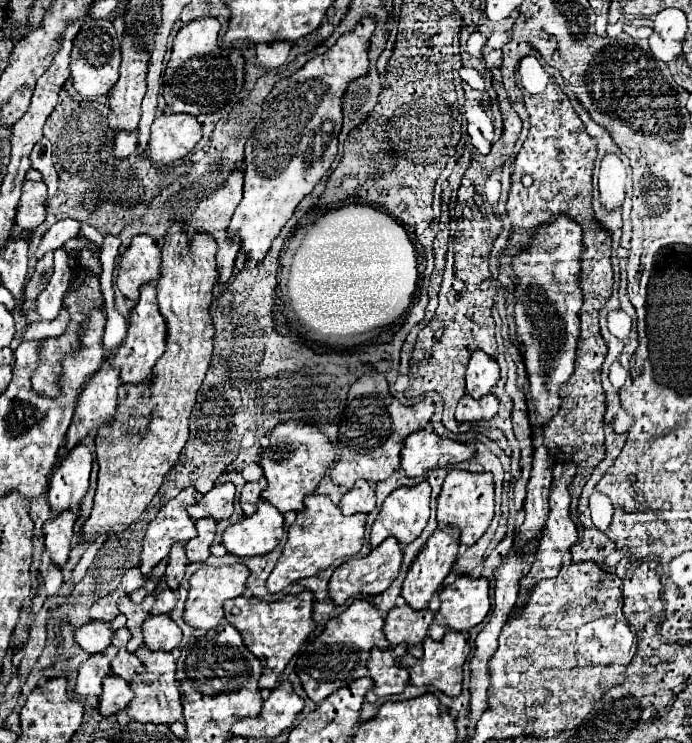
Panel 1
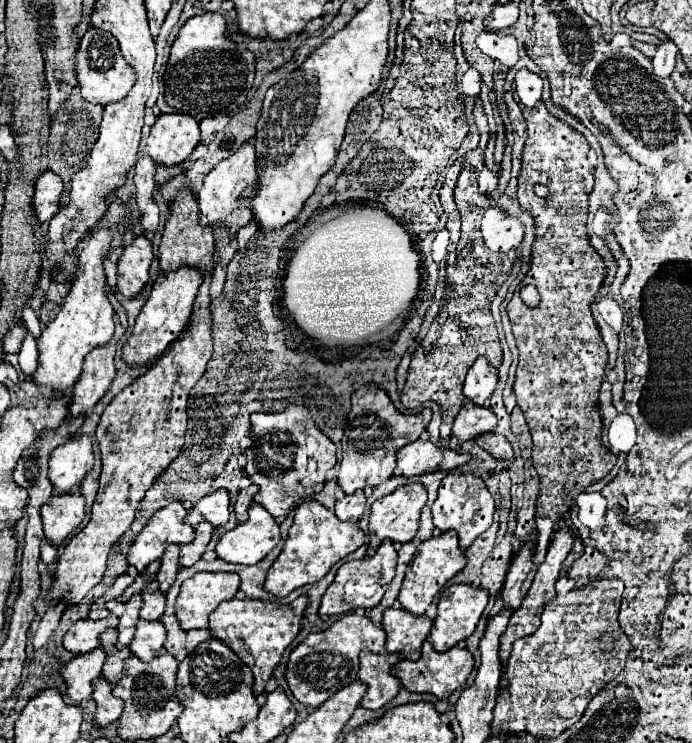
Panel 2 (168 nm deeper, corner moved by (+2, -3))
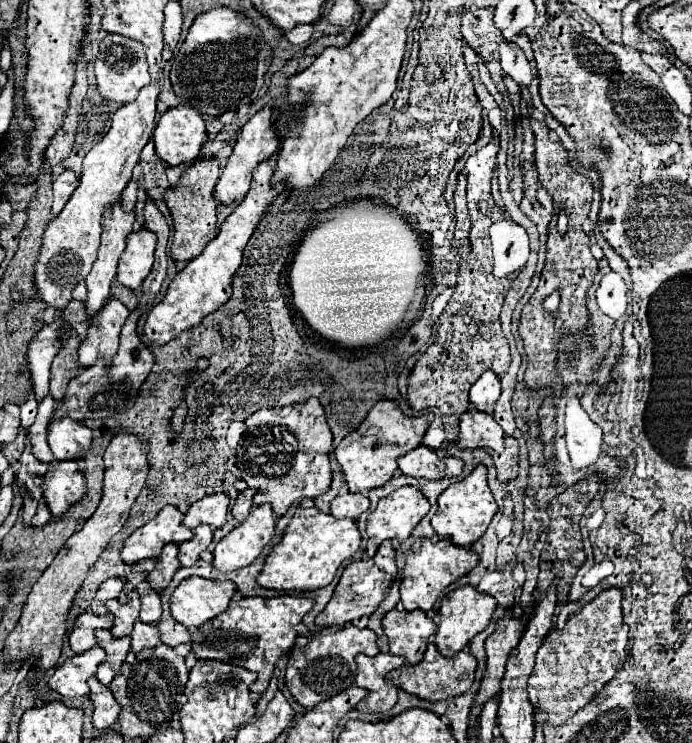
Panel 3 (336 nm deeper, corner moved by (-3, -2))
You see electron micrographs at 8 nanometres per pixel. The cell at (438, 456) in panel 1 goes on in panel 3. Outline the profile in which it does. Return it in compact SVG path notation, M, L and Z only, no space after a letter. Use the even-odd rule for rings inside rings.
M418 445L416 449L408 451L398 459L398 467L404 475L424 477L424 479L442 479L442 477L456 477L462 473L464 463L456 457L440 459L434 449L426 445Z

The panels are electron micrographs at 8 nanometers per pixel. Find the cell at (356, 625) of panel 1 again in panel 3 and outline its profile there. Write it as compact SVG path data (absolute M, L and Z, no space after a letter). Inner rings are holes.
M346 625L334 633L326 633L326 635L318 635L310 639L308 645L304 647L294 647L290 653L288 669L286 669L286 685L290 693L306 709L312 709L318 703L338 695L340 691L348 689L354 683L354 677L356 677L354 657L358 653L364 653L370 657L380 653L376 633L368 627L358 629L356 625Z

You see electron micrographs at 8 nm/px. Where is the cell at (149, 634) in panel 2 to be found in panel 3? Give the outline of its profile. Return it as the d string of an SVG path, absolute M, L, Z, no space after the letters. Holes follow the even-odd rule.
M136 621L132 631L132 651L140 653L142 649L152 649L160 645L160 631L156 631L156 625L146 625Z

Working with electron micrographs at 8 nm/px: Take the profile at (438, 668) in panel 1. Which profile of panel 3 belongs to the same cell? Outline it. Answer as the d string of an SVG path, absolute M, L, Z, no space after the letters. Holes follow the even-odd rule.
M430 643L426 653L424 653L424 659L420 663L416 663L416 665L404 665L398 671L398 677L396 677L394 683L400 689L404 689L406 693L412 693L416 697L430 699L430 701L442 701L442 699L458 697L458 695L466 693L470 689L470 685L472 685L474 671L476 671L476 659L468 651L460 651L452 659L448 659L448 657L442 657L438 653L436 645Z

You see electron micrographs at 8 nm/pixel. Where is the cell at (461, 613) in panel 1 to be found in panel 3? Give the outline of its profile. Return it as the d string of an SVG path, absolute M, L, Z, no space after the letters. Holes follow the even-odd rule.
M464 585L460 589L454 589L448 595L444 595L440 611L438 611L440 613L440 623L438 623L438 631L436 631L436 637L434 637L434 643L436 643L438 651L444 657L452 657L458 651L462 651L474 635L478 635L480 631L486 629L486 625L492 619L494 609L496 609L496 599L488 593L480 593L472 585Z

